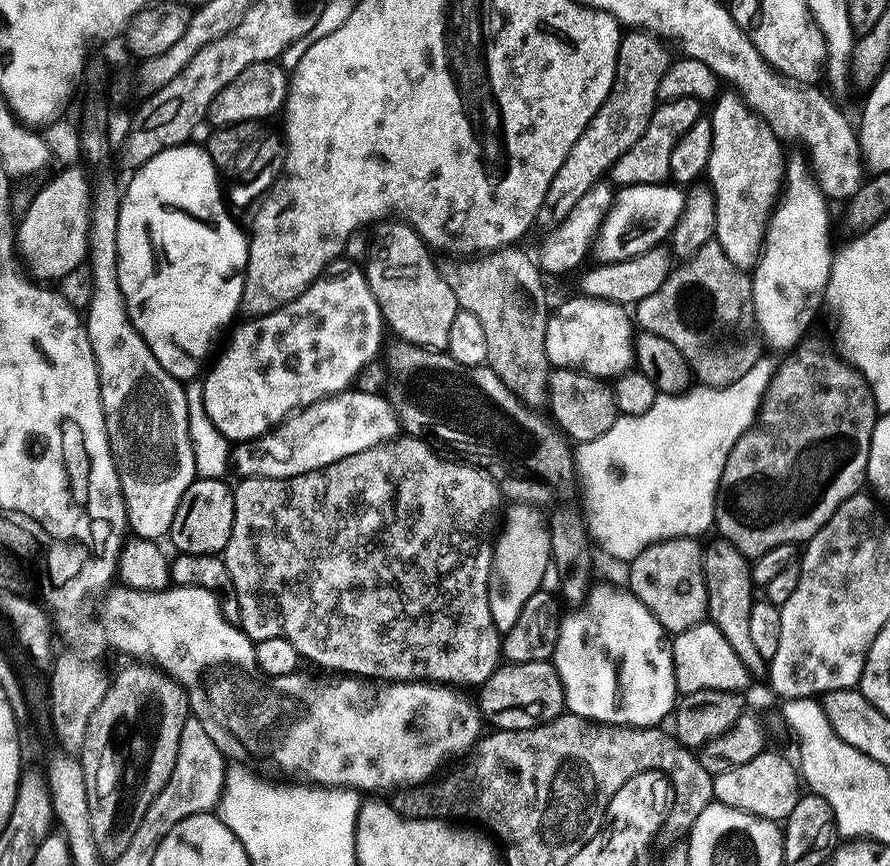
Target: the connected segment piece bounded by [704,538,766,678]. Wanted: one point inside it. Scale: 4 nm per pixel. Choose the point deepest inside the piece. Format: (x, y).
(728, 574)

